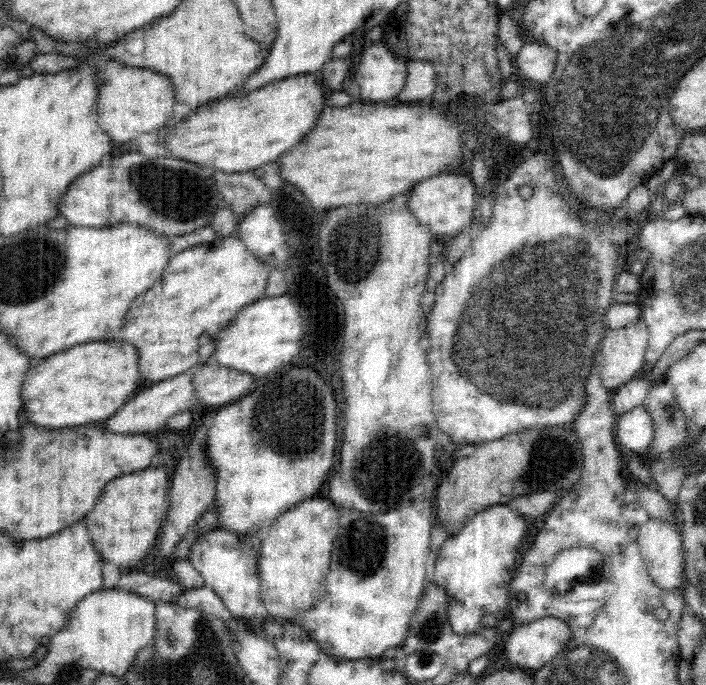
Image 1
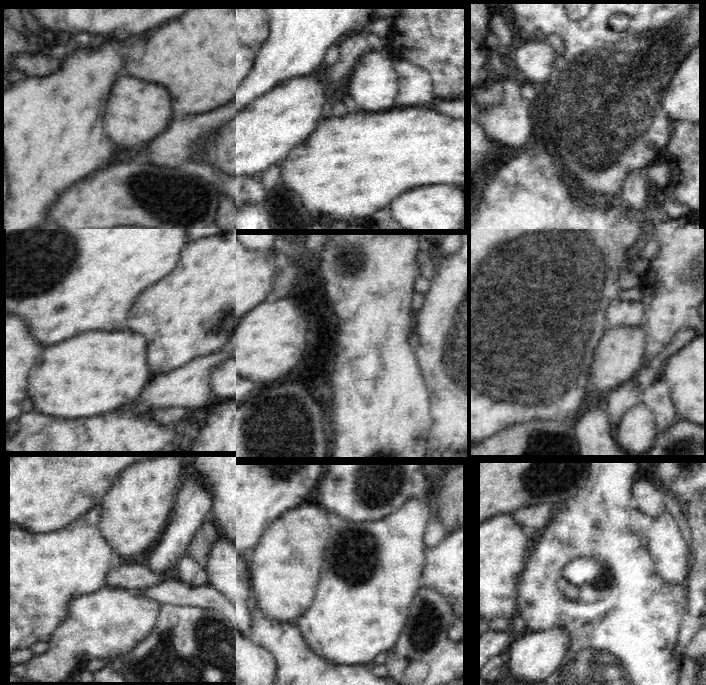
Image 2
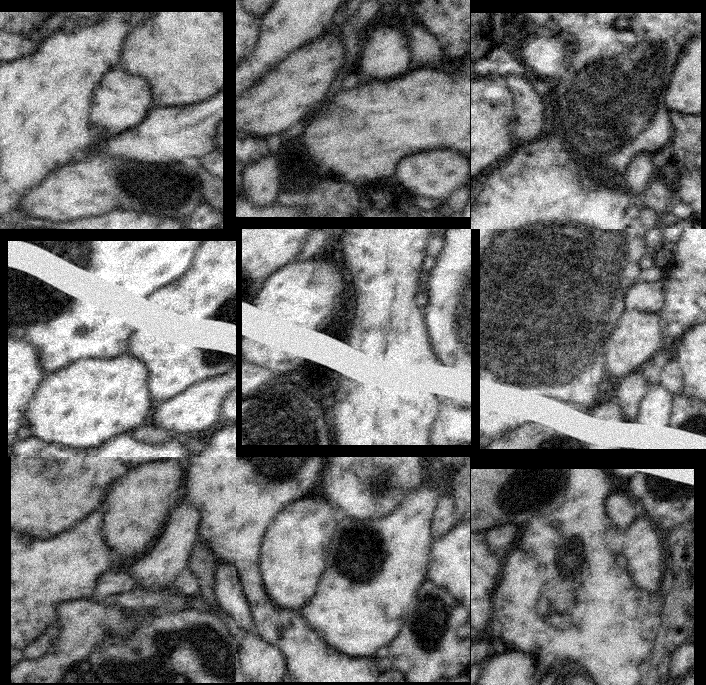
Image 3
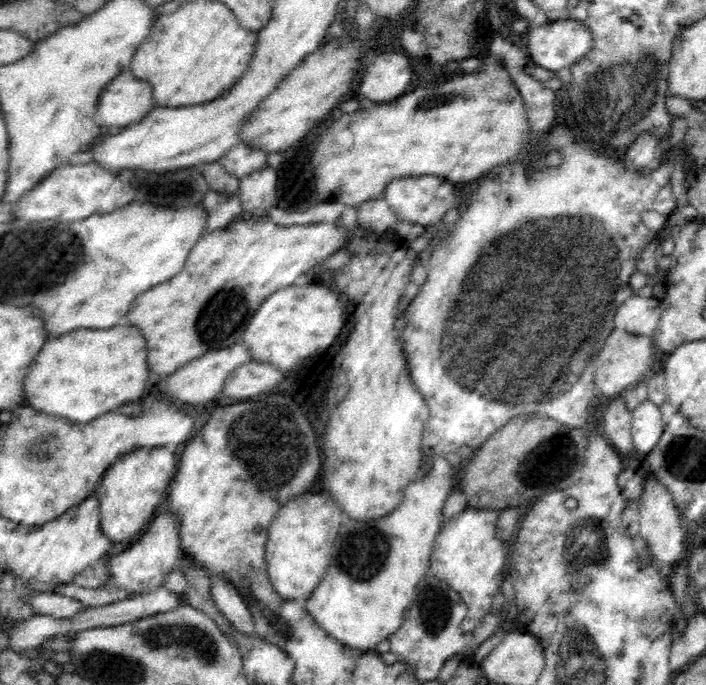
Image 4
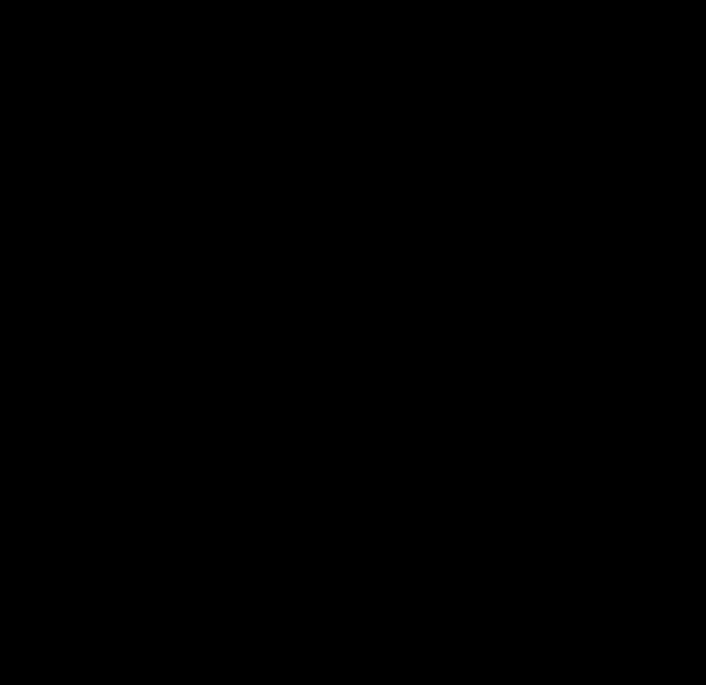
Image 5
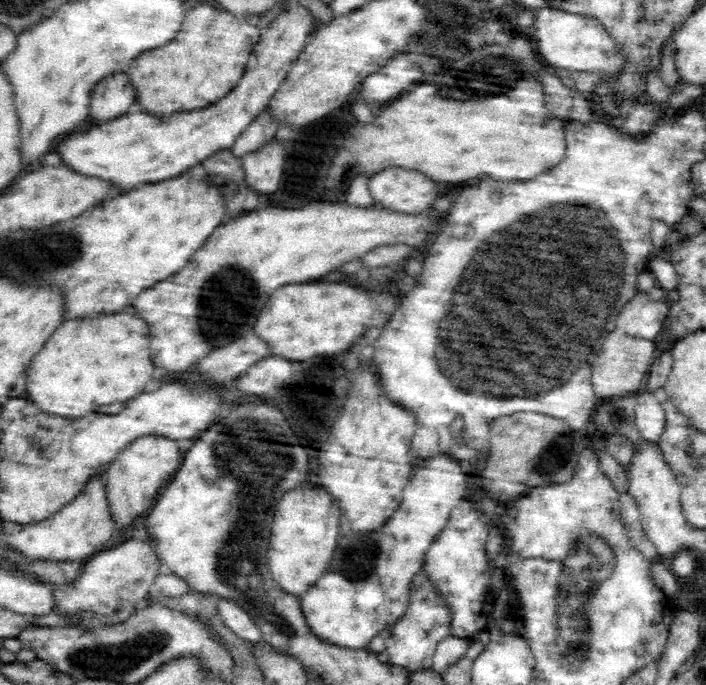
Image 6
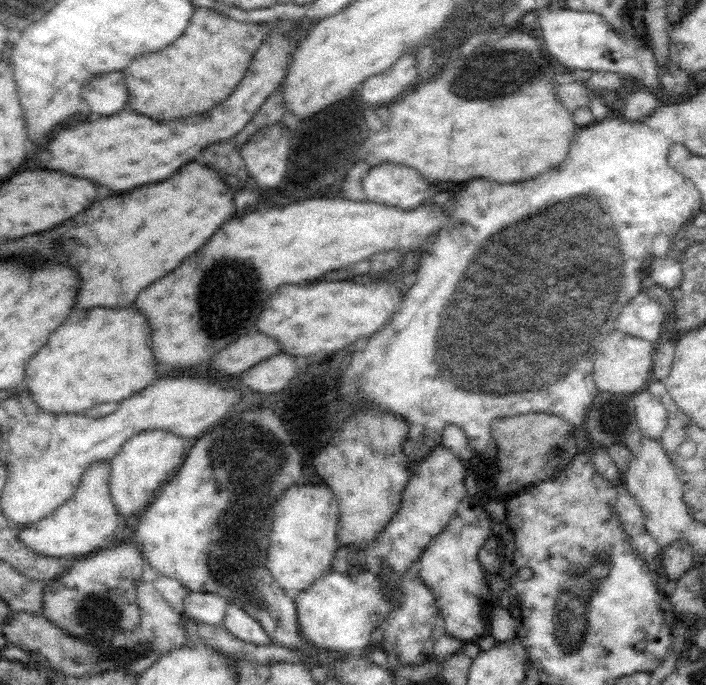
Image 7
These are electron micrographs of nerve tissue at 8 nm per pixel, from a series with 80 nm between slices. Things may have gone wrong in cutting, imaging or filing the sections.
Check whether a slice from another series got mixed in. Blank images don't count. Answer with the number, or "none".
none

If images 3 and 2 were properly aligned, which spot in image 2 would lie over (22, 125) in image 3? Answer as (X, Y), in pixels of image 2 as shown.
(34, 136)

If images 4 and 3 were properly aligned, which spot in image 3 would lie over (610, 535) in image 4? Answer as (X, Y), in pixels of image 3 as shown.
(594, 557)

